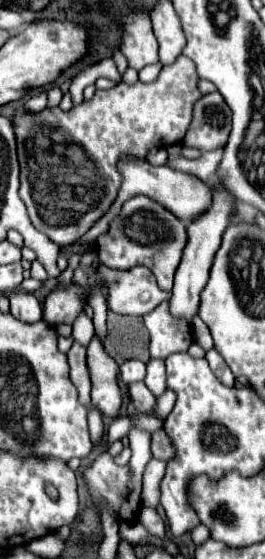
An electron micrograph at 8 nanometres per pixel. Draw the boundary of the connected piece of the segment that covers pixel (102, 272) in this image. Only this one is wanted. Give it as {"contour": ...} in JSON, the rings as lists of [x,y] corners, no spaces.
{"contour":[[[99,264],[95,278],[107,292],[107,308],[115,314],[143,316],[171,296],[169,292],[157,288],[153,272],[145,266],[135,266],[131,270],[113,270]]]}

